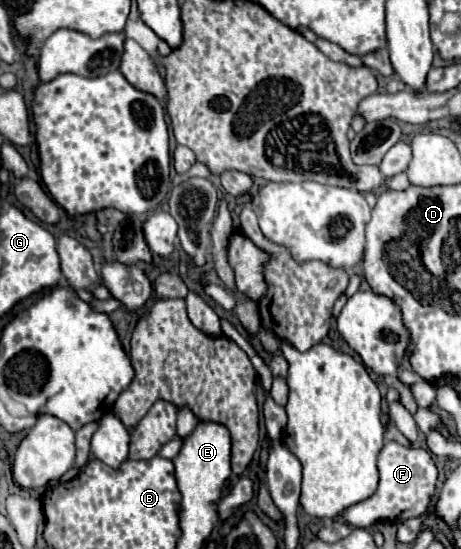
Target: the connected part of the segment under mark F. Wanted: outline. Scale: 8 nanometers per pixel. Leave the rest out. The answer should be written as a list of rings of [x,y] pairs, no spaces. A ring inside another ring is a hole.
[[[388,441],[380,451],[378,471],[380,471],[380,485],[376,493],[342,511],[342,517],[348,525],[352,523],[352,527],[370,529],[378,521],[406,521],[410,517],[426,513],[430,499],[436,491],[438,471],[432,457],[424,449],[404,447],[400,443]]]

